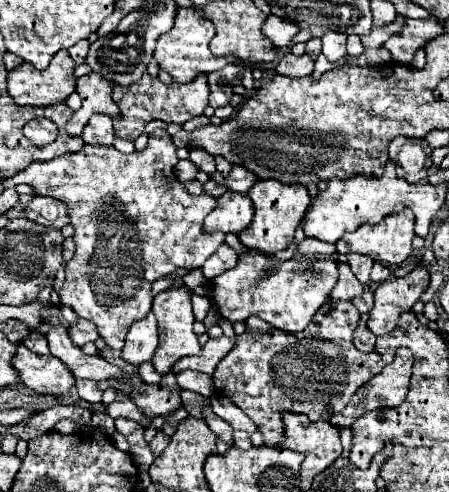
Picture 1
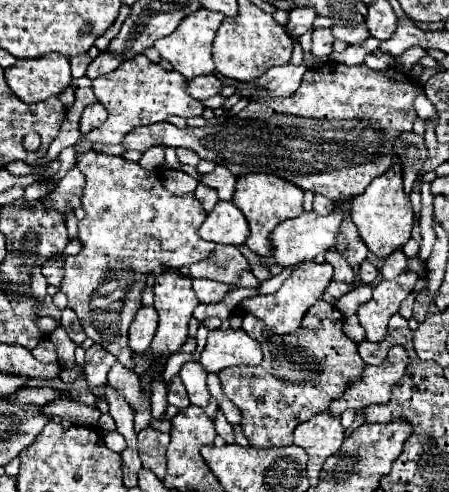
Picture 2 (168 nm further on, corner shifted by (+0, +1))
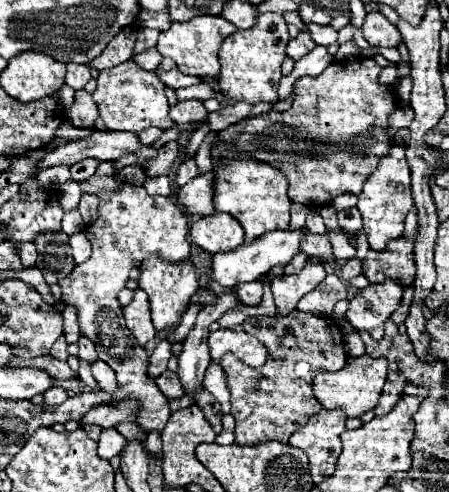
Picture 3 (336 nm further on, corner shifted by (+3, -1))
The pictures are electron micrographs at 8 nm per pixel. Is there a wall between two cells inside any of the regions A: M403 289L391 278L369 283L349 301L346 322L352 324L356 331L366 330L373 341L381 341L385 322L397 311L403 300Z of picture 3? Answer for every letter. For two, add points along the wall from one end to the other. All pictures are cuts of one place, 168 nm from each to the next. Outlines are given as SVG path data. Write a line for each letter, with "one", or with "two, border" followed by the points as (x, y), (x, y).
A: one

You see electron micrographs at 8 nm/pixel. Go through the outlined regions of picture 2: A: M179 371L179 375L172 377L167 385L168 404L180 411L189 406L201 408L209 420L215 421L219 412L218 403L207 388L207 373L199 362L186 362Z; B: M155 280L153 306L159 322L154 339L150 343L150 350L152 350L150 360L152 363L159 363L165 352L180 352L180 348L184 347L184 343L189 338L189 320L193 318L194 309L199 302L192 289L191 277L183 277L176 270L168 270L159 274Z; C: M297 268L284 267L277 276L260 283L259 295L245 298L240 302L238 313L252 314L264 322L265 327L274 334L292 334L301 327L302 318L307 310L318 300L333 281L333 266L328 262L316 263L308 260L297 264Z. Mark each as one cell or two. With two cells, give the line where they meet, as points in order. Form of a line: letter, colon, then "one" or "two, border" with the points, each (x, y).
A: two, border (179, 374), (185, 389), (191, 404)
B: one
C: two, border (292, 271), (275, 291), (259, 295)

